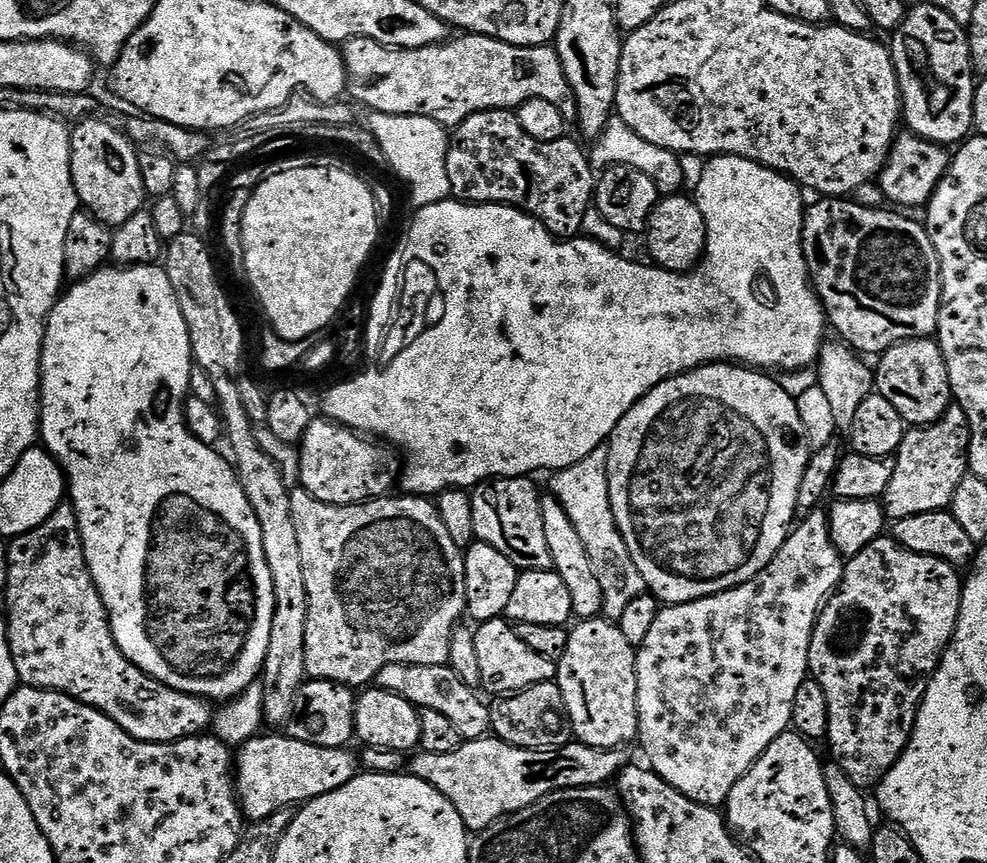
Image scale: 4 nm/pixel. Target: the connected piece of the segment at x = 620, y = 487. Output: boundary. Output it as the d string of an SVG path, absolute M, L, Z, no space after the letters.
M735 362L701 364L698 368L683 372L681 376L672 376L651 388L612 431L607 445L610 506L614 510L618 530L630 550L630 558L634 558L638 574L642 574L645 589L661 605L694 602L698 598L730 590L742 582L750 582L750 578L757 576L774 559L794 527L797 519L798 486L802 486L802 474L808 465L810 449L806 426L802 426L802 418L798 418L796 396L788 393L778 381L771 380L768 376L771 375Z

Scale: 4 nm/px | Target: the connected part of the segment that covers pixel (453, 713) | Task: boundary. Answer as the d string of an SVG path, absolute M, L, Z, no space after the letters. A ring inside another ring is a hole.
M391 664L376 675L375 683L388 692L398 694L416 705L417 709L438 710L445 718L454 722L461 741L482 740L492 731L490 707L483 704L476 695L477 689L466 686L458 674L447 666L414 666L413 664Z

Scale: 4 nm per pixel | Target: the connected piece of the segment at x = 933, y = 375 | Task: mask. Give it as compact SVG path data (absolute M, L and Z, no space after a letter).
M935 339L907 340L901 344L888 348L874 364L874 388L886 402L894 405L894 410L902 414L905 425L923 426L938 422L946 414L946 410L953 407L952 387L950 386L950 374L946 370L946 358L942 354L939 343Z

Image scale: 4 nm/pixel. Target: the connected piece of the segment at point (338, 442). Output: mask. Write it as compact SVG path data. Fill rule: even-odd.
M327 418L312 419L298 445L298 451L300 487L306 489L314 498L318 498L318 502L364 504L368 500L379 500L393 491L393 453L383 443L373 442L342 424L335 424Z

